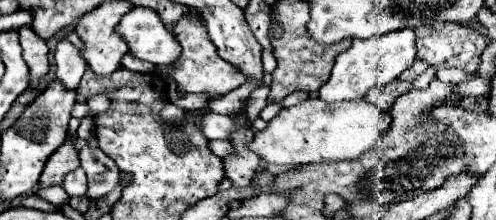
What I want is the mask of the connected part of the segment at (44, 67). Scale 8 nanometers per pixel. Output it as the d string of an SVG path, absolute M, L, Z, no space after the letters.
M30 26L20 28L20 44L24 60L30 66L30 88L38 86L38 80L48 72L48 46Z

